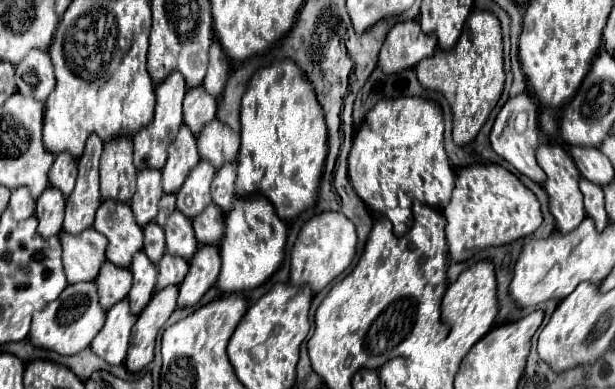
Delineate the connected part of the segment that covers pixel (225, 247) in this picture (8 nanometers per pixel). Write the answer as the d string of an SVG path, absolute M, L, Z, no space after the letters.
M253 195L253 199L239 197L225 217L225 235L219 245L223 265L217 277L217 287L223 293L237 293L263 285L283 261L285 239L287 227L273 215L273 205L267 199L261 199L261 195Z

